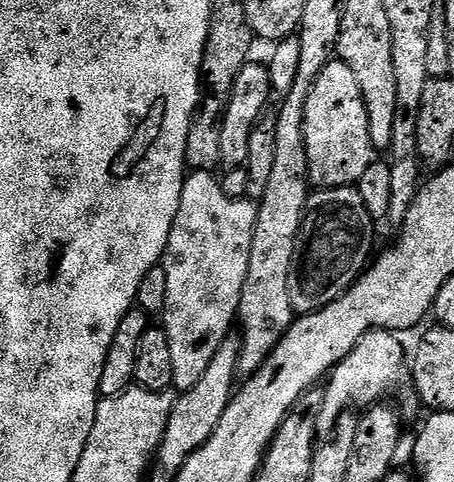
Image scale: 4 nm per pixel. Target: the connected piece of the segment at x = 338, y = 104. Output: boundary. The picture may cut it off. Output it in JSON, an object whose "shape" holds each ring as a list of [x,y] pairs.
{"shape":[[[334,60],[327,64],[327,68],[323,68],[323,72],[319,72],[311,88],[311,96],[307,96],[303,136],[307,144],[309,181],[321,190],[335,190],[338,186],[356,187],[361,181],[363,172],[367,172],[367,168],[375,161],[375,151],[367,124],[367,108],[363,100],[363,88],[359,88],[359,80],[355,80],[355,72],[351,72],[347,63]]]}

